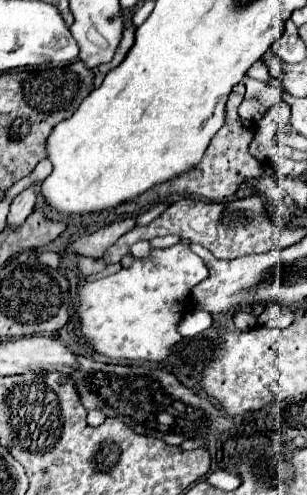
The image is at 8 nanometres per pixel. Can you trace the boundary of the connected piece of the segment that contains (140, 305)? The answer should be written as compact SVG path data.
M188 245L168 249L152 249L150 259L136 259L130 269L120 269L98 281L88 281L80 287L78 315L82 333L92 343L94 351L114 359L166 359L168 349L180 341L176 329L186 313L186 297L190 289L208 277L204 261L190 251Z

